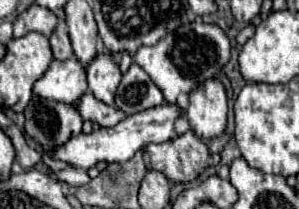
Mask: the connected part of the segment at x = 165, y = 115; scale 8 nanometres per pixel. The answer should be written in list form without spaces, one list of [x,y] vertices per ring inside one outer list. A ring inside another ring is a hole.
[[[159,105],[159,107],[151,107],[147,111],[139,111],[127,119],[123,119],[123,123],[117,123],[115,127],[111,129],[99,129],[95,133],[89,133],[89,135],[77,135],[77,137],[71,137],[65,145],[61,147],[55,147],[53,151],[53,157],[55,159],[61,159],[65,163],[71,163],[75,167],[83,167],[83,169],[89,169],[89,167],[95,167],[97,163],[101,161],[107,161],[107,163],[113,163],[113,161],[127,161],[131,159],[139,149],[147,147],[149,143],[163,143],[167,139],[173,139],[175,137],[175,121],[181,117],[181,107],[179,105]]]

